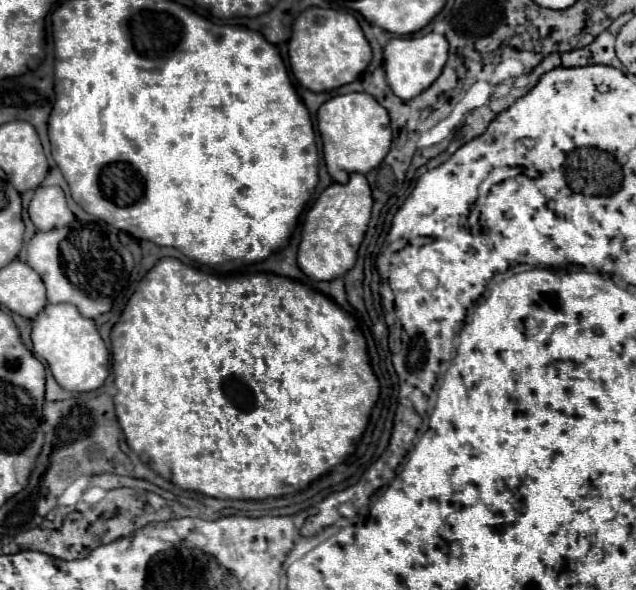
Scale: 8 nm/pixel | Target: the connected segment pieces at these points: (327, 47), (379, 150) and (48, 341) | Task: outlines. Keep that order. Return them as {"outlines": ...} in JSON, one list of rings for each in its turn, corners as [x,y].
{"outlines":[[[[307,8],[293,24],[289,40],[289,66],[297,82],[313,92],[335,90],[357,80],[367,70],[371,58],[371,46],[357,18],[349,12]]],[[[353,92],[329,98],[317,112],[317,128],[323,140],[325,164],[331,178],[345,184],[349,174],[367,174],[377,168],[391,146],[391,124],[387,110],[365,92]]],[[[47,304],[33,320],[33,354],[47,360],[55,380],[69,392],[91,392],[103,386],[109,376],[109,350],[93,320],[81,316],[73,304]]]]}

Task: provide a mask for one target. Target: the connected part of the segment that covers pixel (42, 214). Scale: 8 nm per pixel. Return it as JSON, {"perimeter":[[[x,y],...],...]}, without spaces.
{"perimeter":[[[39,186],[29,204],[29,216],[39,230],[63,228],[75,220],[59,186]]]}

